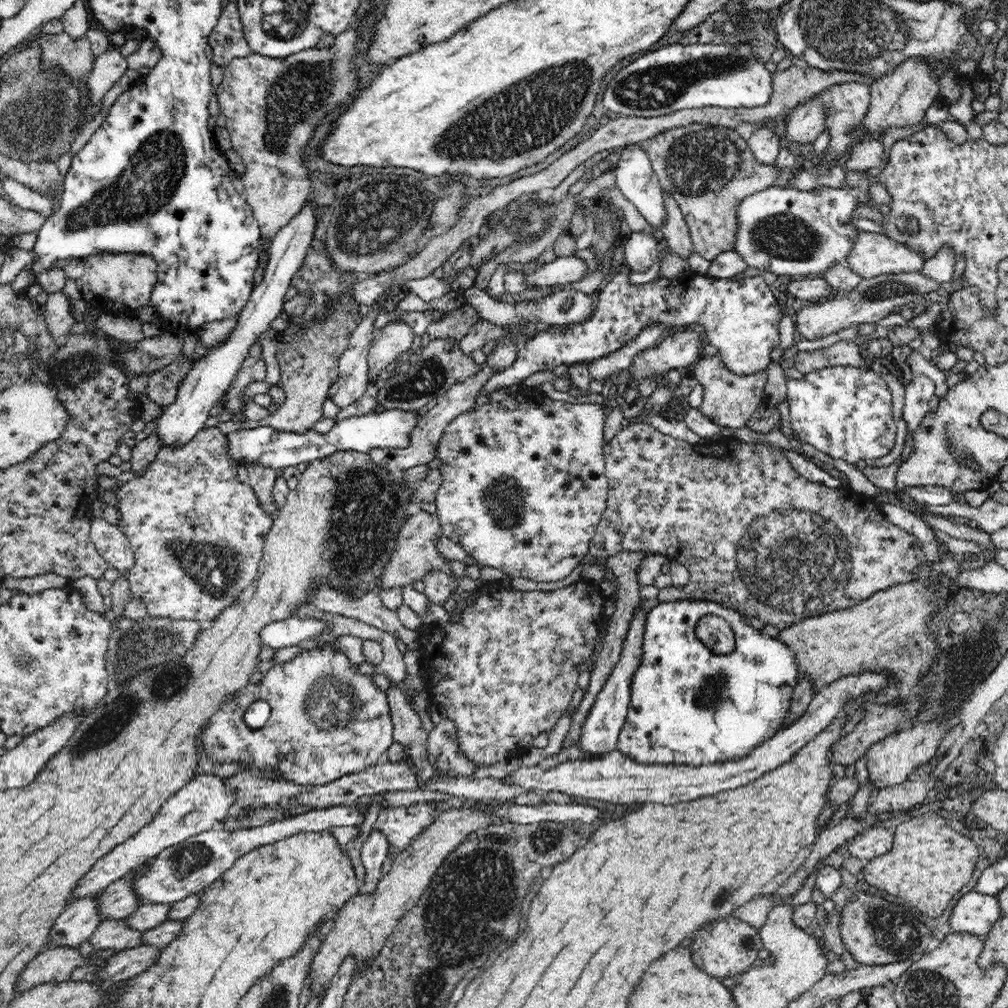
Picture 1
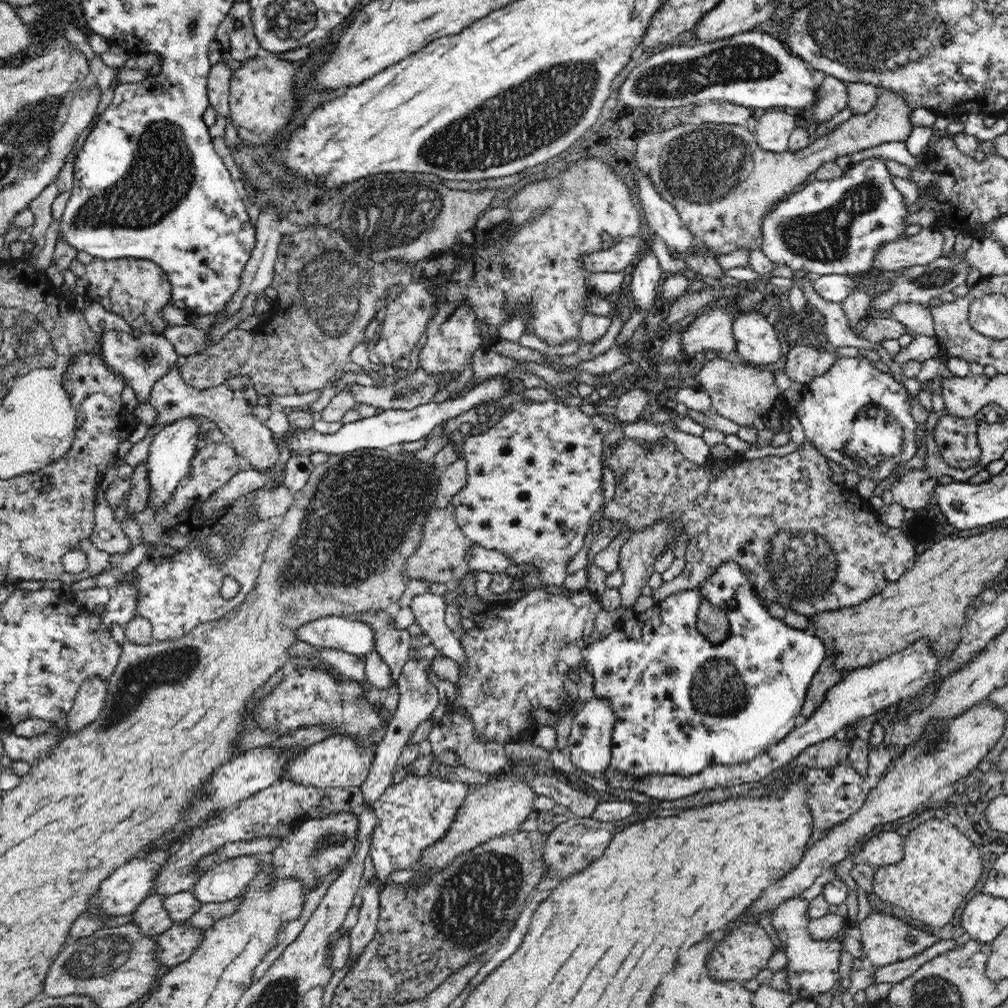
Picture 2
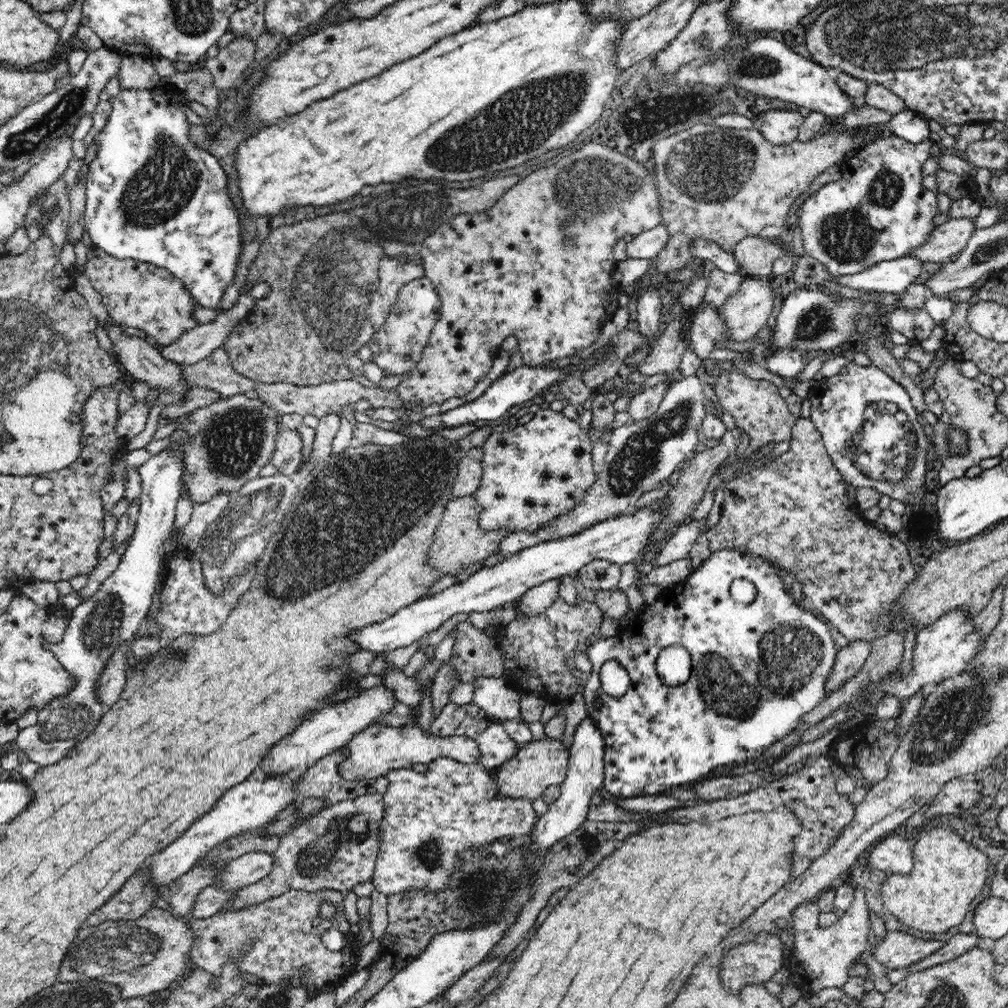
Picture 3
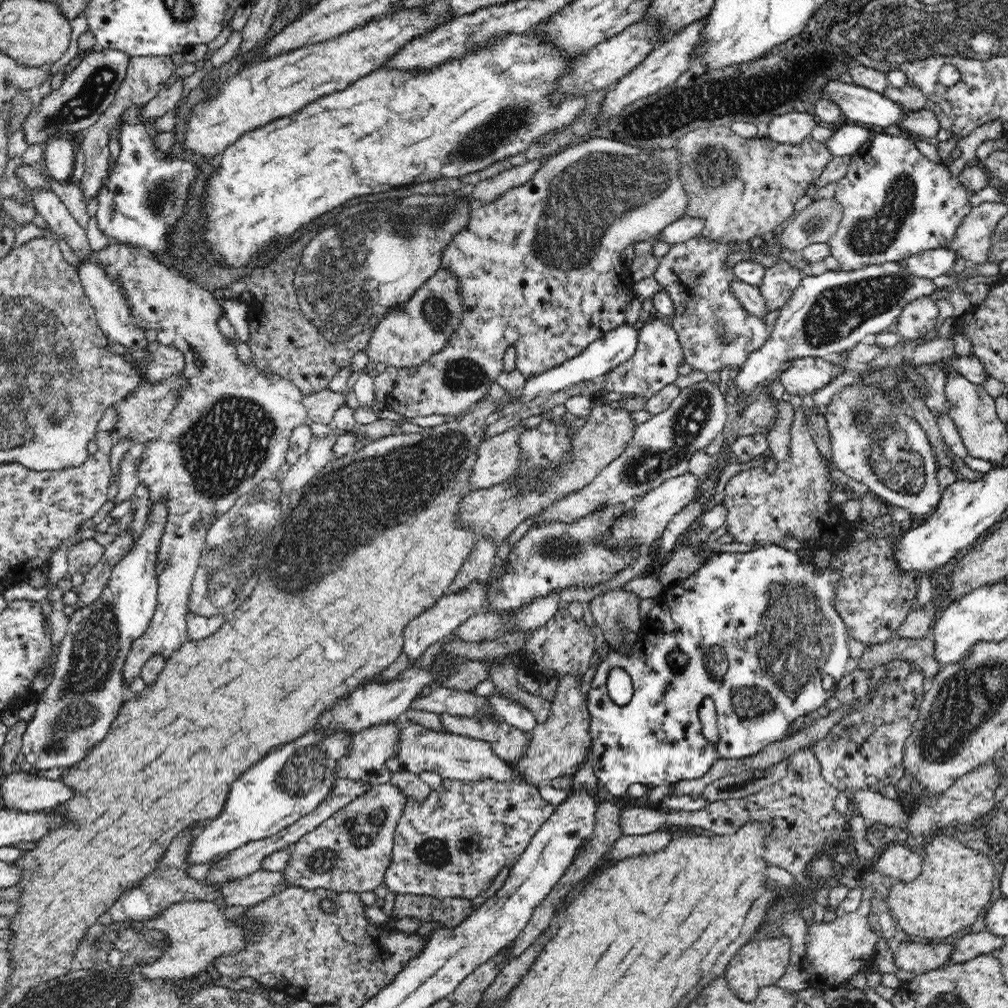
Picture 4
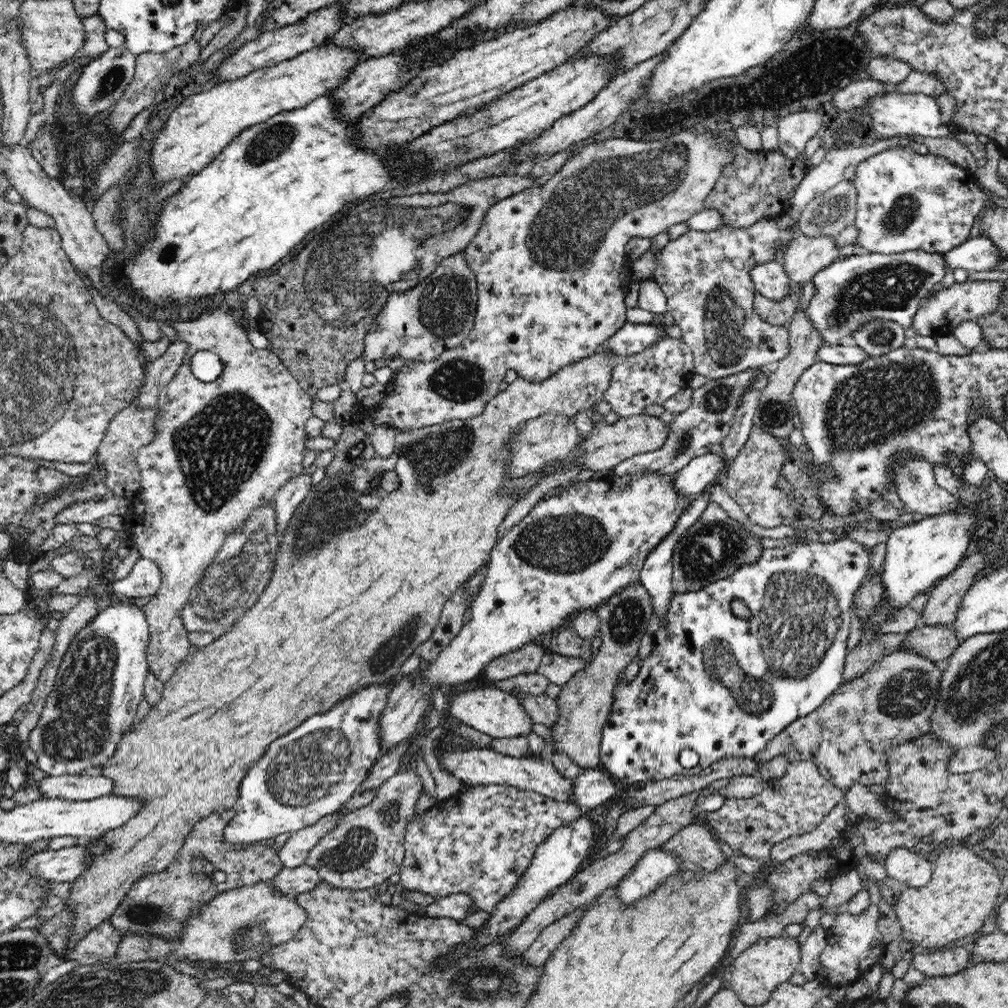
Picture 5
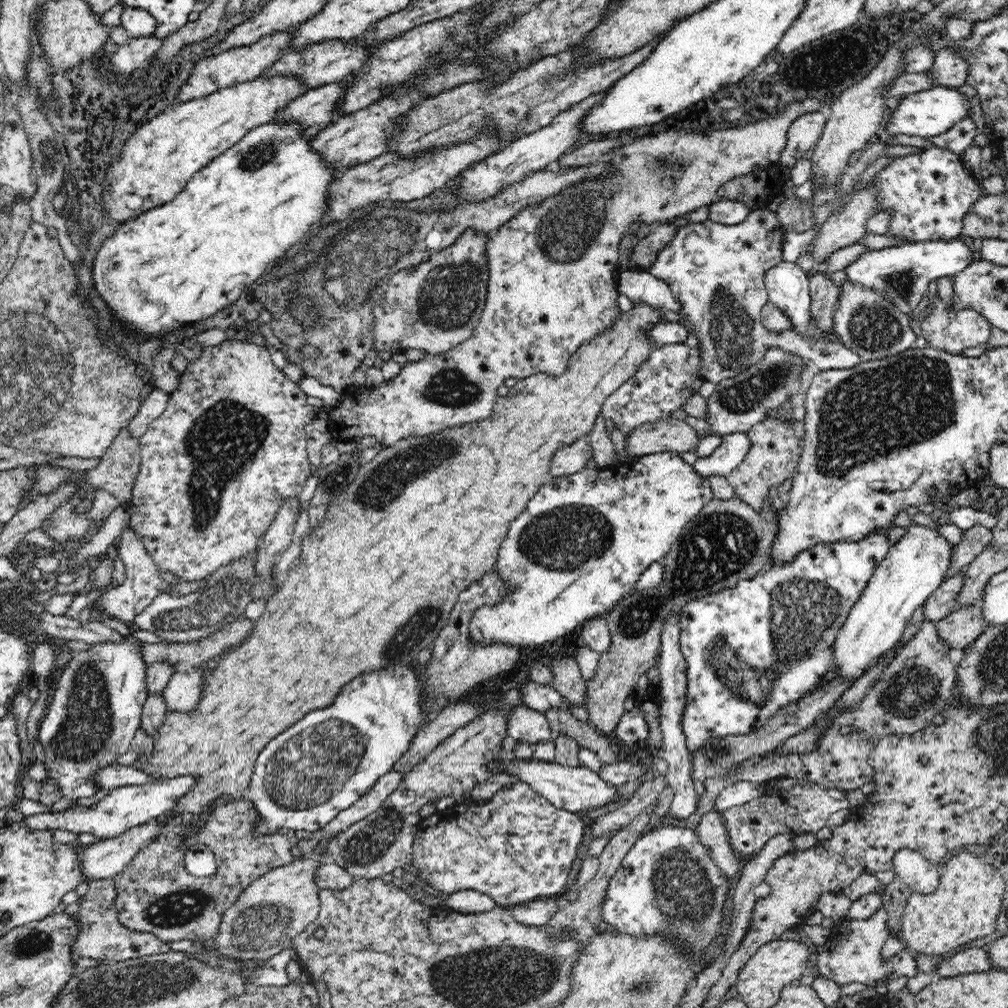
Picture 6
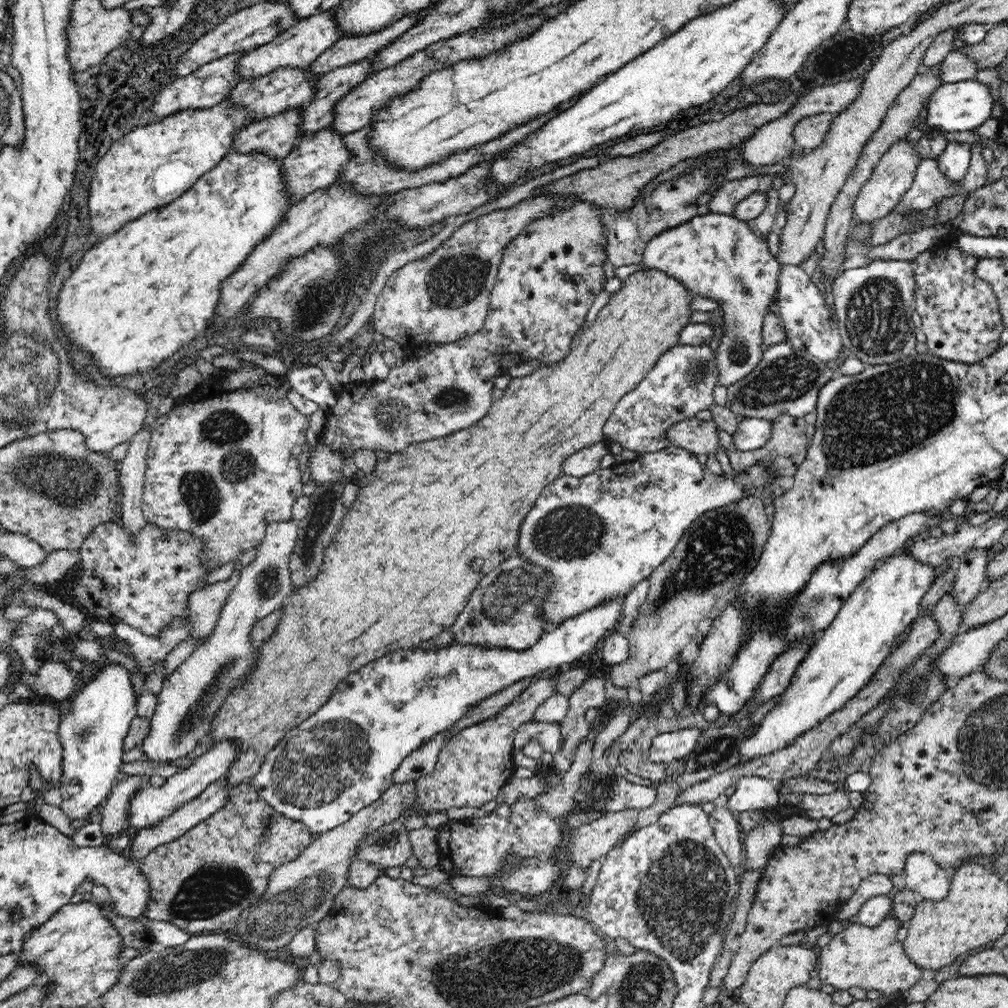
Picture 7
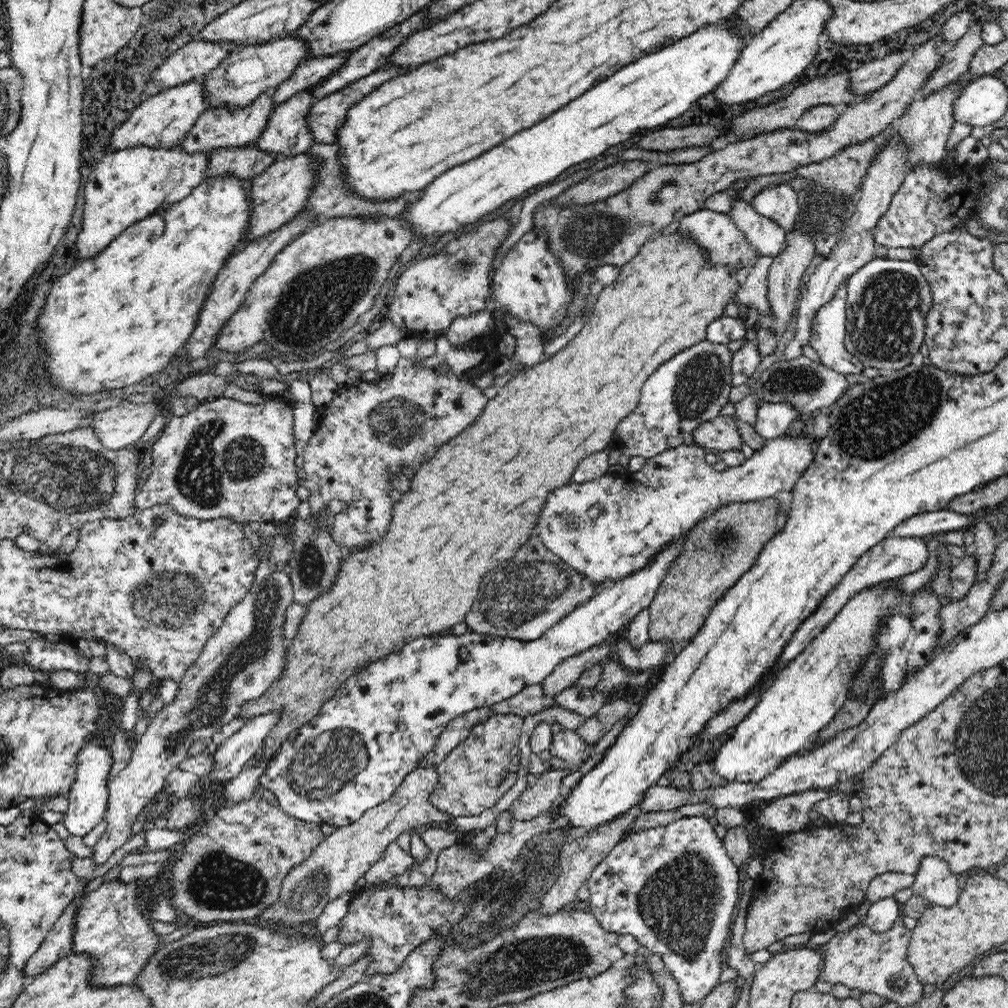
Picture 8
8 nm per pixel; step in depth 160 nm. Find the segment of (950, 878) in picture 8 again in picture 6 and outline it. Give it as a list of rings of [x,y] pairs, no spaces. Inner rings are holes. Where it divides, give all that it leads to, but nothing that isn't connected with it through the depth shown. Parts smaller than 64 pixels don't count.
[[[903,848],[894,856],[893,871],[916,893],[933,893],[940,884],[939,870],[939,865],[930,863],[917,849]]]

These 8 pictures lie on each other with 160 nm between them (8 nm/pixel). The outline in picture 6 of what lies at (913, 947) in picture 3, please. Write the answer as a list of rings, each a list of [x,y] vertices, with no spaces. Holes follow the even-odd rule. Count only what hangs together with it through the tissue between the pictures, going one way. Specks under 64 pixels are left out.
[[[970,948],[954,954],[936,968],[938,977],[953,977],[966,973],[987,971],[995,968],[987,948]]]

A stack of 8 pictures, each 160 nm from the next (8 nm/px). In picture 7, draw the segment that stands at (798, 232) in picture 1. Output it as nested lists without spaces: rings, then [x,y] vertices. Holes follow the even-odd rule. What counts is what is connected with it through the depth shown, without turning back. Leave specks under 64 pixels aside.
[[[950,141],[944,152],[937,156],[940,170],[946,174],[948,180],[958,182],[968,172],[972,160],[972,144],[958,141]]]

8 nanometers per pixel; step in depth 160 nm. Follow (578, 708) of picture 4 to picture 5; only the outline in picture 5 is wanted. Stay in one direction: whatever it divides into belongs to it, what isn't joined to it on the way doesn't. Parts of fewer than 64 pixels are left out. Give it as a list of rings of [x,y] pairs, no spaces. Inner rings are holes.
[[[640,584],[626,587],[594,611],[601,622],[602,644],[587,666],[562,687],[556,700],[560,718],[551,728],[557,742],[554,751],[567,754],[582,768],[601,767],[600,741],[615,702],[615,686],[622,681],[628,664],[636,658],[642,638],[648,633],[648,622],[655,613],[649,592]]]

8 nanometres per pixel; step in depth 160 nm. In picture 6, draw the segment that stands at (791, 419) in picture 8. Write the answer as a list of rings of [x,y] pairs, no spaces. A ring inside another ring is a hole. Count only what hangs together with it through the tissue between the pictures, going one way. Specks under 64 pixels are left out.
[[[732,432],[722,437],[722,444],[706,458],[699,458],[694,464],[696,472],[704,476],[727,476],[752,448],[748,432]]]

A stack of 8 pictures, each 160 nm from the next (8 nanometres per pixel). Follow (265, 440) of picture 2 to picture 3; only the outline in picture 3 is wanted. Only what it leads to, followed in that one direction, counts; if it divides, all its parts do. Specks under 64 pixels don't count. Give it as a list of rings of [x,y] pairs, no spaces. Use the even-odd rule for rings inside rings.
[[[112,318],[104,320],[100,324],[106,330],[110,341],[112,341],[113,348],[111,352],[128,374],[128,378],[134,381],[144,381],[156,388],[161,388],[161,395],[158,397],[155,407],[149,412],[144,432],[140,436],[132,438],[129,442],[130,451],[145,448],[153,440],[153,435],[159,428],[162,408],[168,407],[172,402],[178,402],[180,398],[184,398],[184,394],[189,390],[188,385],[186,385],[181,366],[176,365],[170,360],[165,360],[158,352],[158,348],[154,348],[154,344],[150,339],[142,340],[138,336],[131,335],[129,332],[126,332],[124,326],[118,325],[116,320]]]

